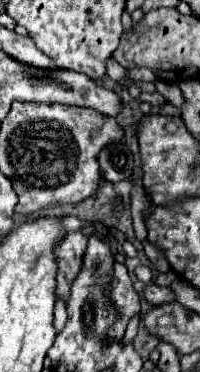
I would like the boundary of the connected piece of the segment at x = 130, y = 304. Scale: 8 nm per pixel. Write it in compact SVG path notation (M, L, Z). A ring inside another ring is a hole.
M115 264L113 268L115 276L113 276L113 304L117 304L117 308L121 308L121 324L117 324L117 328L113 328L113 332L117 332L117 336L125 334L125 326L127 320L137 314L141 310L139 306L139 294L133 288L133 280L125 268L125 264Z

